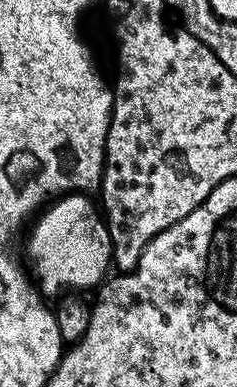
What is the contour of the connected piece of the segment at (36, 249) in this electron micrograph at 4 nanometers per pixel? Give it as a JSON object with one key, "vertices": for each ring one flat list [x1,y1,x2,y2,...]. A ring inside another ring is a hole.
{"vertices":[[83,192,56,197,30,223,25,262,39,293,44,296,63,296,68,292,83,292,79,290,90,286,98,287,108,277,107,269,112,269,111,237,106,221,100,207,87,198,90,197]]}

